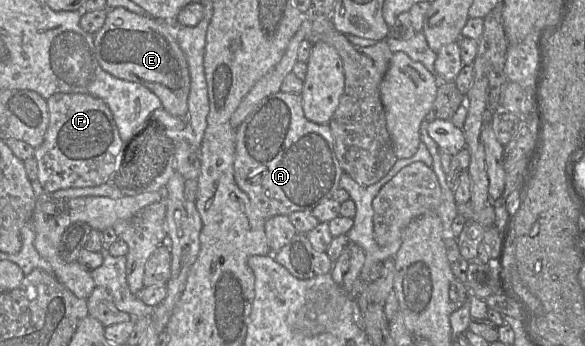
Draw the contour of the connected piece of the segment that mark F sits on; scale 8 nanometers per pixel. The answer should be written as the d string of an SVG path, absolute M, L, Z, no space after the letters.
M55 93L47 99L49 124L43 143L35 148L38 180L45 192L81 187L95 187L108 182L118 168L125 142L122 140L108 105L95 96L84 93Z

